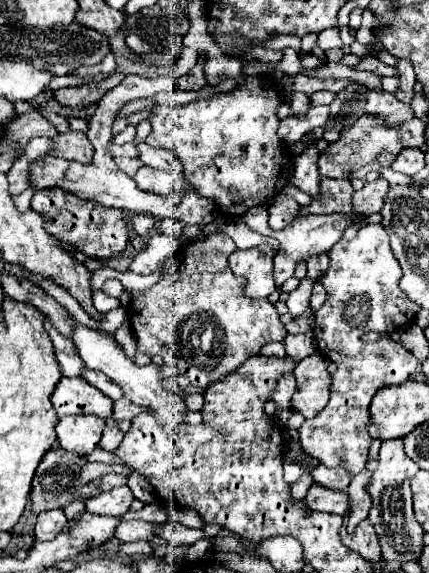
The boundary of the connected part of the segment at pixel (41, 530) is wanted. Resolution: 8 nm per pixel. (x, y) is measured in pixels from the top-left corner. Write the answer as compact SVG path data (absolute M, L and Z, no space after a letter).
M61 509L55 511L45 511L37 517L37 525L35 525L35 539L39 541L51 541L55 537L55 533L61 533L61 529L67 525L67 517Z

